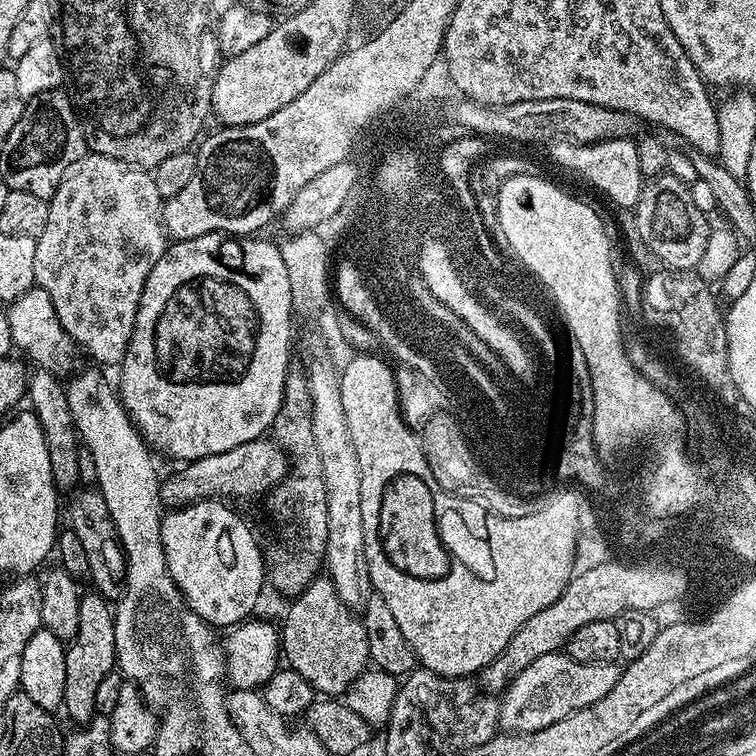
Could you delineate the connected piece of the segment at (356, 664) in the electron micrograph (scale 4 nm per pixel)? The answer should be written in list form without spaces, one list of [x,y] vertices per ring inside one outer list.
[[[321,574],[312,580],[291,601],[288,613],[282,624],[282,656],[287,667],[298,670],[306,682],[310,682],[313,693],[324,698],[340,698],[347,693],[349,686],[369,667],[368,647],[366,646],[366,630],[363,619],[342,602],[338,590],[327,575]]]

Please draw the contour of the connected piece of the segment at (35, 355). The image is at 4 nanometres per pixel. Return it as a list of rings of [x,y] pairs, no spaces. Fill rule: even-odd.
[[[38,286],[26,290],[16,300],[7,305],[10,318],[10,334],[12,343],[17,349],[25,352],[23,355],[34,360],[39,369],[50,371],[59,378],[68,378],[77,371],[76,348],[77,341],[58,322],[58,314],[54,310],[54,302],[50,302],[50,294]]]

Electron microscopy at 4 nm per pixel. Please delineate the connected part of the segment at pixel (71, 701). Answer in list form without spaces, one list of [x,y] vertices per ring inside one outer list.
[[[95,590],[85,591],[81,595],[78,612],[78,634],[66,648],[66,694],[63,707],[68,708],[68,716],[73,720],[73,725],[83,726],[97,715],[96,699],[102,678],[106,678],[106,674],[117,667],[114,642],[116,617],[109,597],[102,596]]]

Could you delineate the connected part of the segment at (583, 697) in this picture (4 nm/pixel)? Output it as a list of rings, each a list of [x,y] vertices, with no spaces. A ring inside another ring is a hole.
[[[551,652],[538,662],[530,662],[518,678],[505,688],[500,705],[500,728],[505,733],[537,732],[546,726],[554,726],[554,722],[562,722],[570,714],[590,706],[601,700],[610,690],[614,690],[614,682],[618,682],[622,671],[619,663],[583,664],[571,660],[567,654]]]

